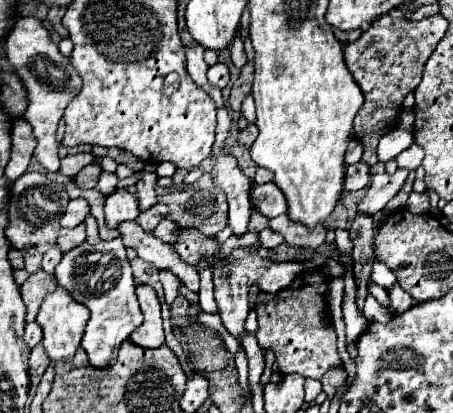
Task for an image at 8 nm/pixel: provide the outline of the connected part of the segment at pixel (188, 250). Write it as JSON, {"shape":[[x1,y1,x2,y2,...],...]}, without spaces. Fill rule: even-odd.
{"shape":[[178,227,176,231,176,241,170,243,172,249,180,255,180,259,188,265,192,265,194,269,200,267,202,261,206,261,210,271,216,271,216,267,220,267,222,277,230,277,230,269,226,265,228,257,220,257,220,243,216,237,208,237,202,231,194,229,194,227]]}

